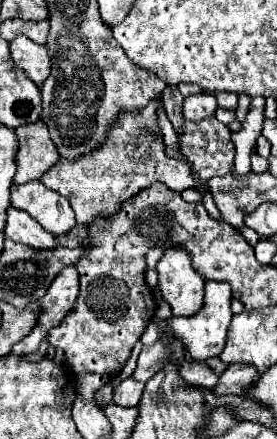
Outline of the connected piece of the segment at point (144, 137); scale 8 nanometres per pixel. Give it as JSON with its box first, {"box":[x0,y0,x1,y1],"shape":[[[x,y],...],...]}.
{"box":[42,99,194,223],"shape":[[[152,99],[146,107],[134,111],[122,111],[114,123],[110,123],[108,135],[102,147],[90,151],[88,155],[80,155],[78,159],[60,159],[52,169],[42,175],[42,183],[64,195],[74,213],[78,223],[92,223],[100,215],[118,213],[120,207],[134,197],[138,191],[146,189],[154,181],[166,183],[172,191],[184,191],[194,187],[194,179],[190,167],[176,159],[164,155],[162,147],[162,133],[156,119],[158,99]]]}

